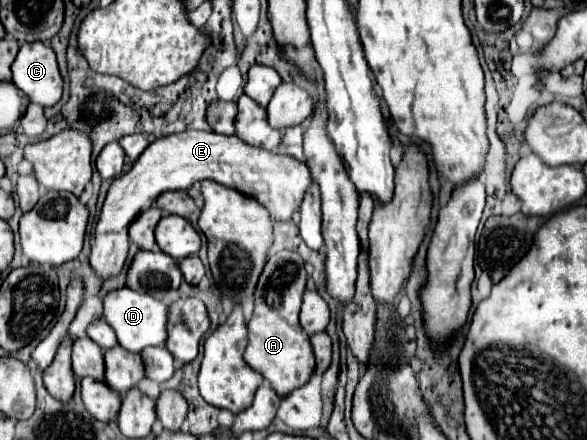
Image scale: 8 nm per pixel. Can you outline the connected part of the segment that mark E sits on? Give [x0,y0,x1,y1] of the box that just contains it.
[91,131,311,279]

